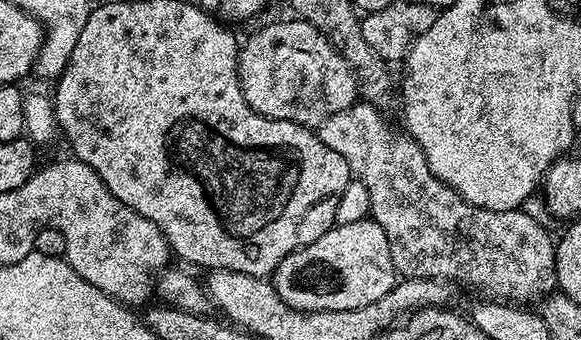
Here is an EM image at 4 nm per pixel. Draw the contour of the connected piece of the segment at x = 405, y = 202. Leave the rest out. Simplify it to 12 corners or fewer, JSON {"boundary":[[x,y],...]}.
{"boundary":[[357,102],[318,135],[370,194],[401,277],[510,302],[557,287],[554,236],[466,202]]}

